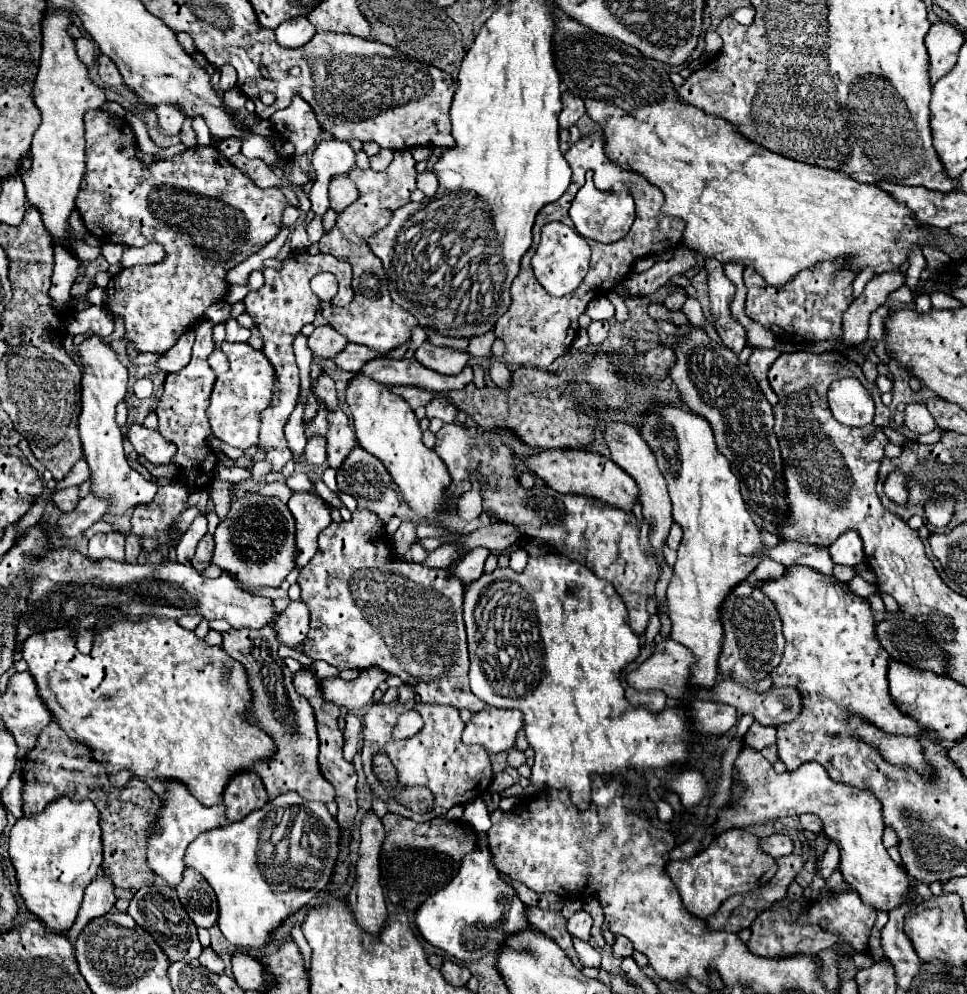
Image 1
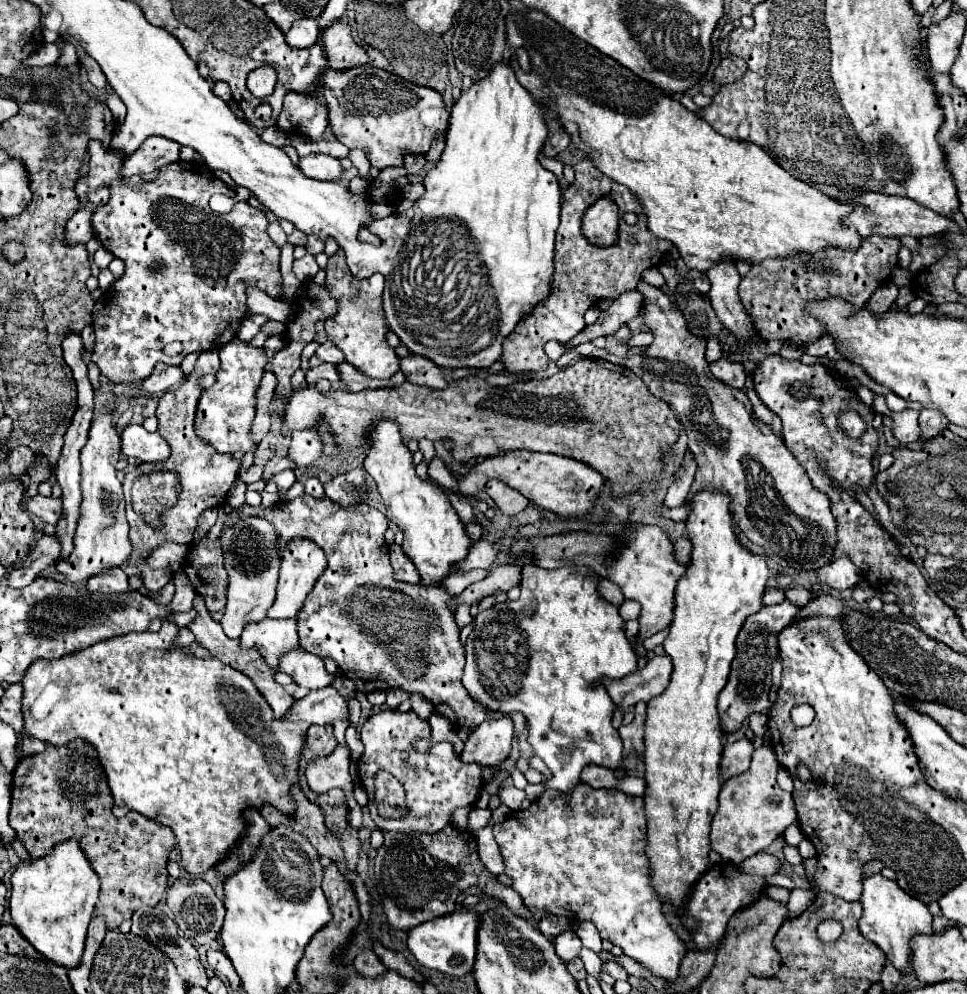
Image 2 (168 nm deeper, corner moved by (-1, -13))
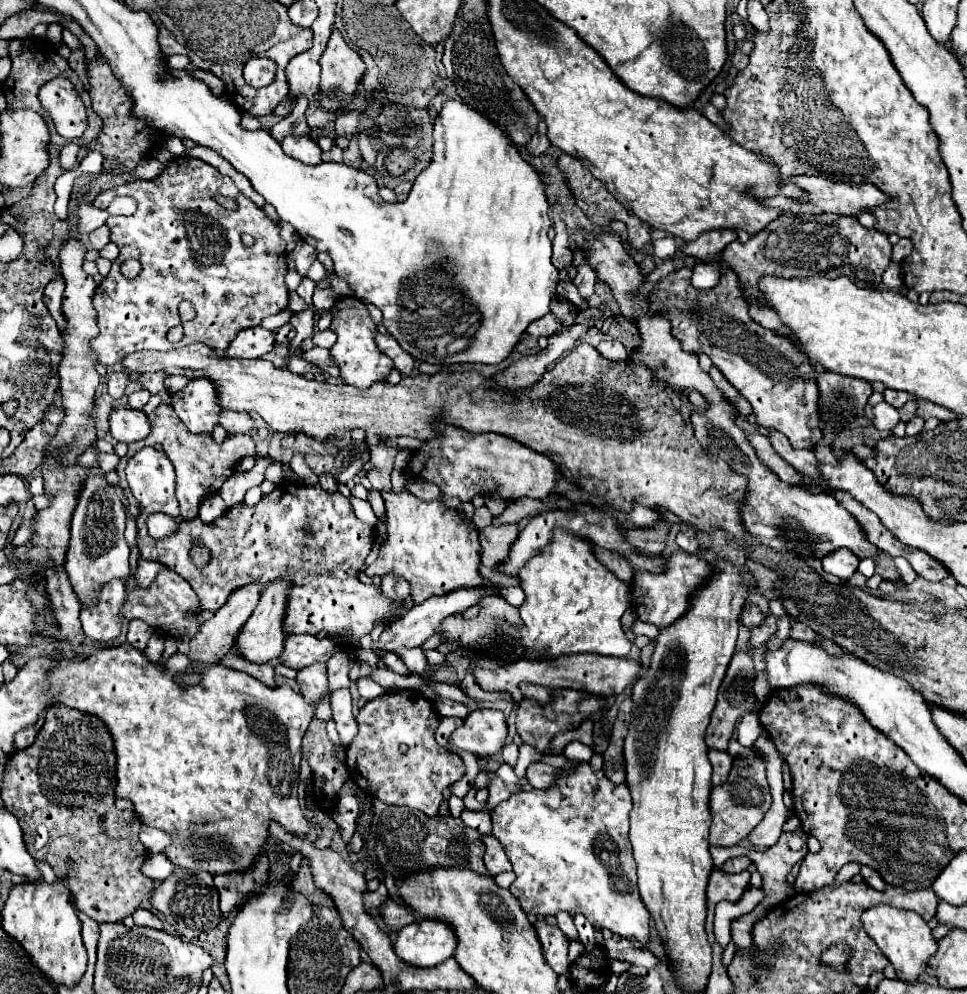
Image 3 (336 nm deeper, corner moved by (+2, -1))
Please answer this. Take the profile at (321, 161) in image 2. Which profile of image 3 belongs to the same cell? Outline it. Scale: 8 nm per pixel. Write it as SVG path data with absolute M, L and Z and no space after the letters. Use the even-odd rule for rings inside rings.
M285 136L281 140L281 148L287 156L291 156L303 164L319 164L321 162L321 148L311 138Z

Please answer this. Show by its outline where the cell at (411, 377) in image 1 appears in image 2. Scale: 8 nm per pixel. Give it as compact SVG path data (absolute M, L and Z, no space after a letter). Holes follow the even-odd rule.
M342 362L338 368L340 368L342 382L352 392L360 392L360 390L366 390L366 388L388 388L388 386L394 386L392 380L376 380L376 378L370 378L366 374L362 374L358 368L354 368L352 364L348 364L348 362Z

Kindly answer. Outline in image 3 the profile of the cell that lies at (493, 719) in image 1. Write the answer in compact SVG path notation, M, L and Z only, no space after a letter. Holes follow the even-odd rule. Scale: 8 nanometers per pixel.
M473 710L449 742L471 754L497 754L507 740L507 722L499 710Z

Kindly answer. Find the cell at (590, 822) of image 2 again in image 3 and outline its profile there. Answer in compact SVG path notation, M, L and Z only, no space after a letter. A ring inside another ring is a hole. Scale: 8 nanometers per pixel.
M581 762L571 774L557 774L553 786L545 790L517 792L497 804L493 810L493 836L501 842L513 864L517 878L509 890L519 900L521 908L531 916L549 916L559 910L571 916L583 914L593 926L607 928L621 938L635 938L647 946L651 914L639 898L635 860L629 850L631 808L633 802L627 786L615 786L601 770L593 772L587 762Z

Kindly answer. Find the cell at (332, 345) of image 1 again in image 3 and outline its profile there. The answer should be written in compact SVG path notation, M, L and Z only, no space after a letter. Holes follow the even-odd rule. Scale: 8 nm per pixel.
M327 328L327 330L317 330L315 334L313 334L313 344L315 346L319 346L319 348L331 348L333 344L335 344L335 332L331 330L331 328Z

